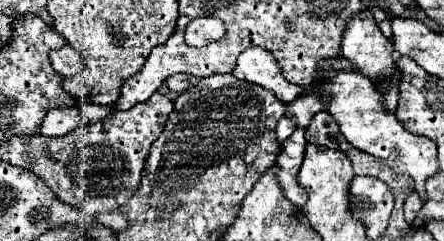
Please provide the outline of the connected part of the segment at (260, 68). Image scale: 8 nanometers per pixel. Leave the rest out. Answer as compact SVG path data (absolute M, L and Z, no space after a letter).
M249 47L237 59L237 67L233 71L237 79L247 83L255 83L263 89L269 89L283 103L291 103L295 97L303 93L303 87L289 83L283 75L271 53L259 47Z

